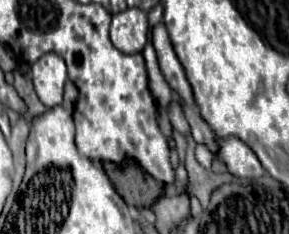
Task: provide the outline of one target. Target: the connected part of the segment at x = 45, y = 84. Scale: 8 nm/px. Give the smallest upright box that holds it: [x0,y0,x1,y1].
[33,54,67,108]

